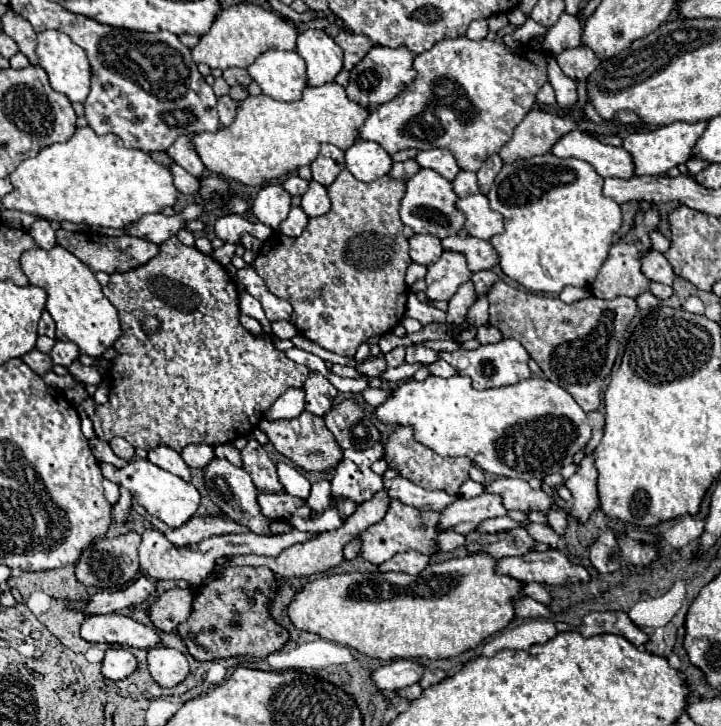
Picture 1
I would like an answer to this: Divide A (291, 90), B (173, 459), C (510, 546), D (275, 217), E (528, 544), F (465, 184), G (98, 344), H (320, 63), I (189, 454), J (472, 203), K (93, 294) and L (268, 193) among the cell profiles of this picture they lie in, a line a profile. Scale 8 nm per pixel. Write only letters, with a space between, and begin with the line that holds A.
A
B
C E
D L
F
G K
H
I
J

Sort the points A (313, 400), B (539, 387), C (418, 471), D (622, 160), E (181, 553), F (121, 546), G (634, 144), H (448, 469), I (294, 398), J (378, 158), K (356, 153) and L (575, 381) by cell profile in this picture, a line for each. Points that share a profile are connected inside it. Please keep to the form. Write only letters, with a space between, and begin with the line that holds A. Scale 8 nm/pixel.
A
B
C H
D
E
F
G
I
J K
L

